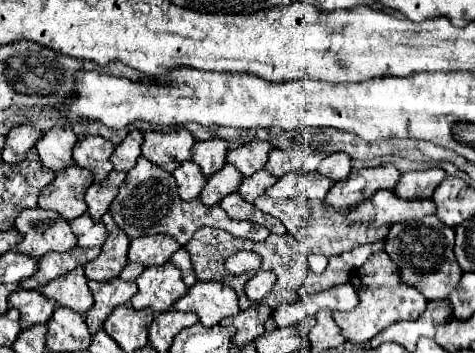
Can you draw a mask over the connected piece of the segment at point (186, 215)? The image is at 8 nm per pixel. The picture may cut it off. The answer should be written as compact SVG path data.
M143 156L137 160L135 168L127 172L127 178L121 184L119 194L115 196L109 212L115 220L115 224L123 232L127 232L127 236L131 240L139 238L139 236L149 236L149 234L167 234L167 236L173 236L179 244L187 244L187 240L193 236L193 232L201 226L221 228L221 230L231 232L237 238L249 238L253 242L265 240L269 236L269 230L257 222L229 220L225 210L219 208L219 204L207 208L199 198L189 200L189 202L181 200L177 194L177 186L175 186L173 176L169 172L163 172L161 168L157 168L155 164L151 164Z

